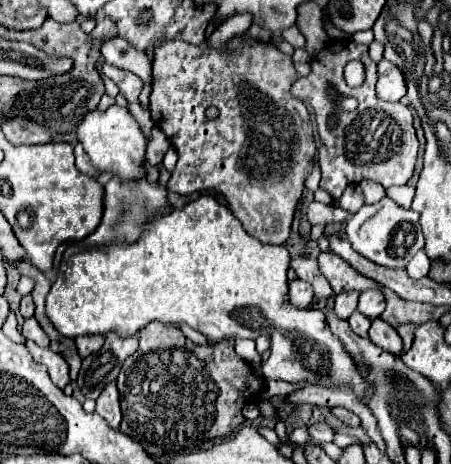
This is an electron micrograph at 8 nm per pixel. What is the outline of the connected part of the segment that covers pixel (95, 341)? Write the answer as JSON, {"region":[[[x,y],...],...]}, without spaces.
{"region":[[[80,336],[76,338],[76,346],[78,346],[78,354],[82,358],[90,356],[92,352],[98,352],[98,348],[104,344],[104,336]]]}

